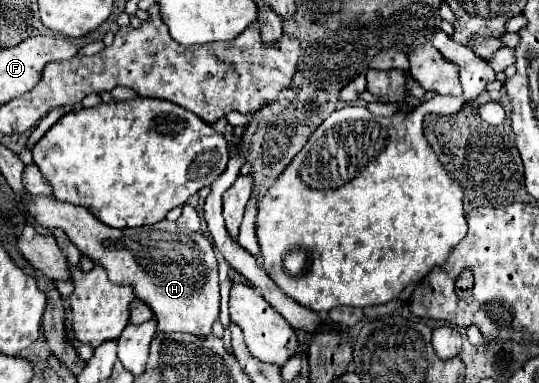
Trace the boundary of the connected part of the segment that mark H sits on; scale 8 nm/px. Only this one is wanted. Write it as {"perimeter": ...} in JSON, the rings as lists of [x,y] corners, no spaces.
{"perimeter":[[[32,196],[28,210],[30,210],[30,216],[34,216],[42,226],[62,228],[84,256],[104,266],[110,282],[132,286],[136,296],[152,308],[160,332],[166,332],[166,334],[168,332],[192,332],[196,336],[206,336],[212,332],[212,322],[218,318],[218,312],[220,312],[218,262],[216,262],[216,252],[210,240],[202,236],[202,232],[184,232],[176,226],[176,222],[168,222],[168,220],[156,222],[152,226],[128,228],[128,230],[108,228],[106,224],[100,224],[100,220],[96,220],[96,216],[92,216],[92,212],[88,212],[86,208],[56,200],[54,196],[50,198]]]}

